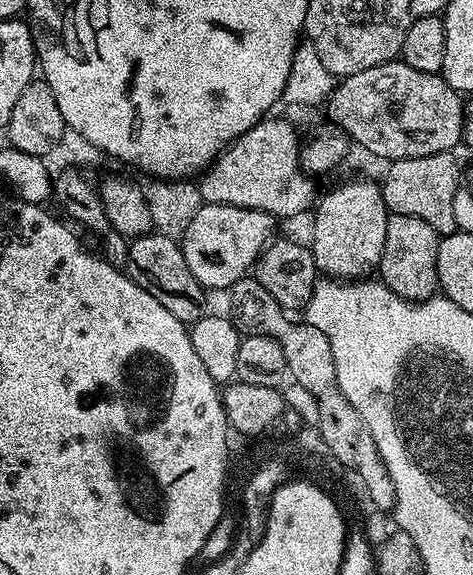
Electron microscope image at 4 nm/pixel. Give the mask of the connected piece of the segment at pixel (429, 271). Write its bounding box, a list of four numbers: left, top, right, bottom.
[377,213,440,301]

